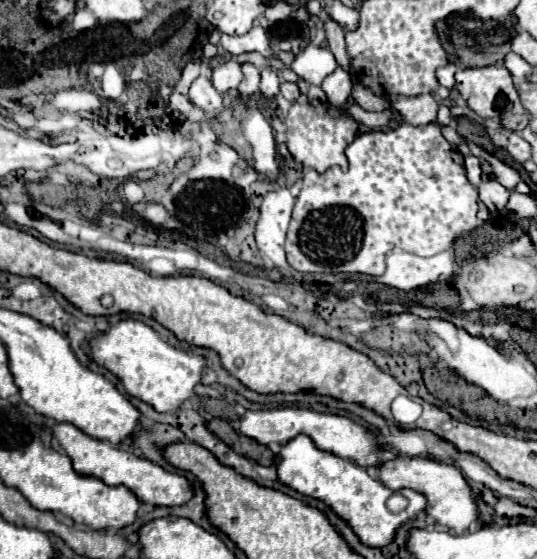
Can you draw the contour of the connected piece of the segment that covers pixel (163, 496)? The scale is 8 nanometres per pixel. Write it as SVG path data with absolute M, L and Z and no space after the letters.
M56 424L50 428L50 432L60 440L62 448L66 450L66 454L72 458L72 466L78 474L88 474L88 476L96 476L102 482L106 482L108 486L126 486L132 492L136 492L136 496L144 502L144 504L154 504L154 506L180 506L186 504L192 496L192 484L176 472L168 472L162 466L140 458L132 452L126 452L122 448L112 446L110 442L92 438L88 434L84 434L82 430L78 430L72 424Z

